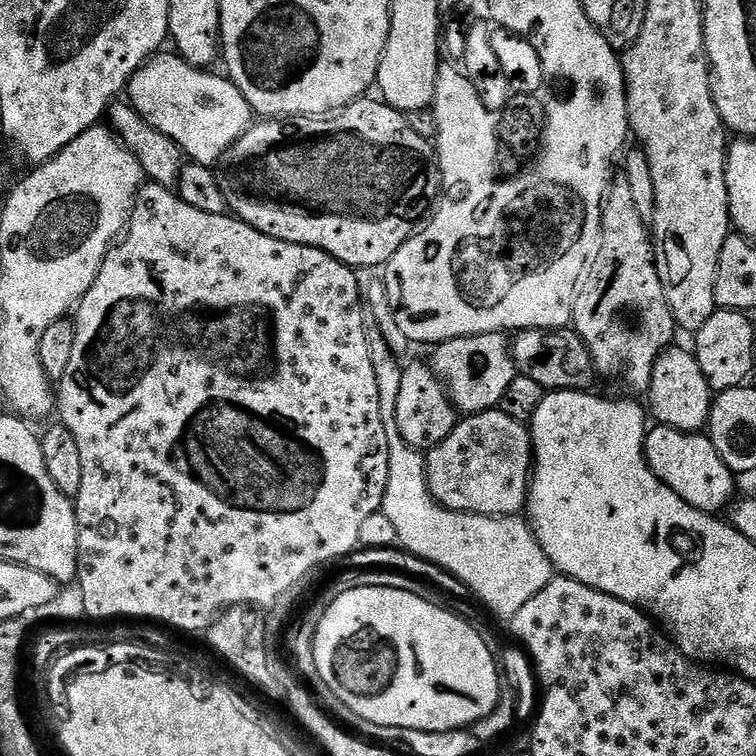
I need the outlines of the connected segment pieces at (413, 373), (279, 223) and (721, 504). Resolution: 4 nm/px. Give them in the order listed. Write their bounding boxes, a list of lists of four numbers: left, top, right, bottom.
[[394,363,458,450],[218,98,440,270],[644,426,737,514]]

